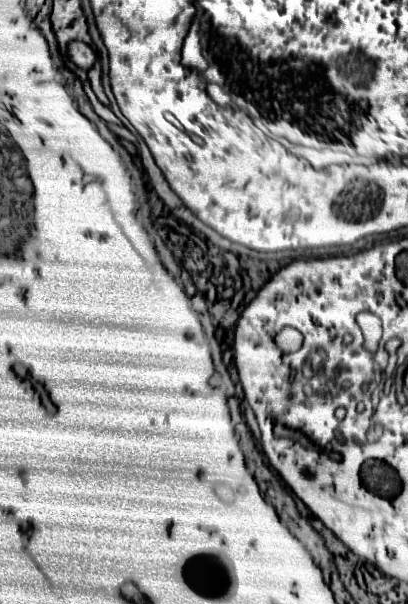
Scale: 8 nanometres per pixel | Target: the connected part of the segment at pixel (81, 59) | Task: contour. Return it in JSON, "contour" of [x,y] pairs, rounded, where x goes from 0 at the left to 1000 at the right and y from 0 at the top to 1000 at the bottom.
{"contour":[[[172,68],[167,71],[167,94],[186,111],[196,111],[206,118],[216,118],[235,101],[235,88],[201,68]]]}

